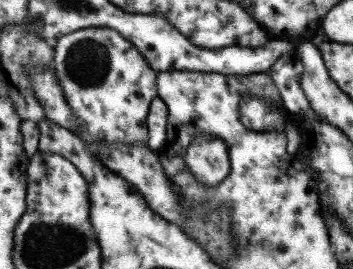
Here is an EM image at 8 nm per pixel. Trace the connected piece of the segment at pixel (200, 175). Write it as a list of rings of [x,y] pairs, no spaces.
[[[195,133],[185,149],[183,162],[193,179],[206,187],[218,185],[229,172],[226,144],[207,133]]]

